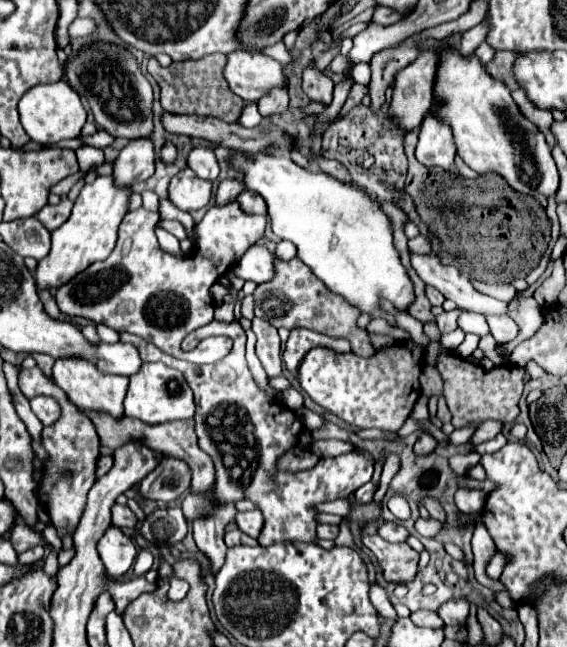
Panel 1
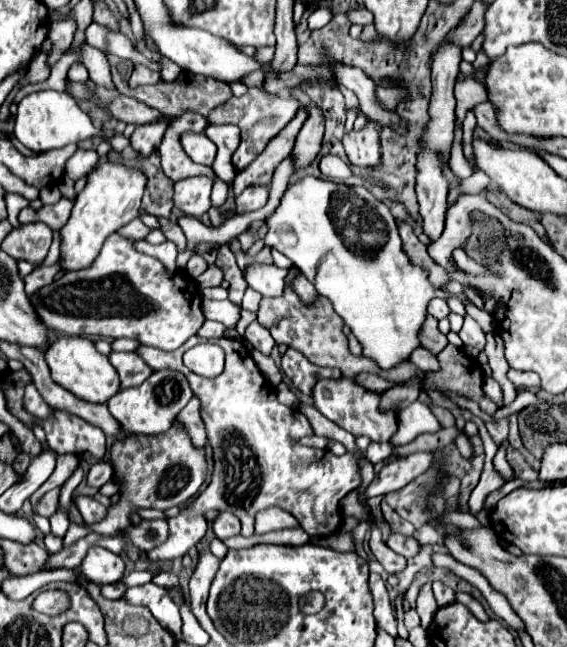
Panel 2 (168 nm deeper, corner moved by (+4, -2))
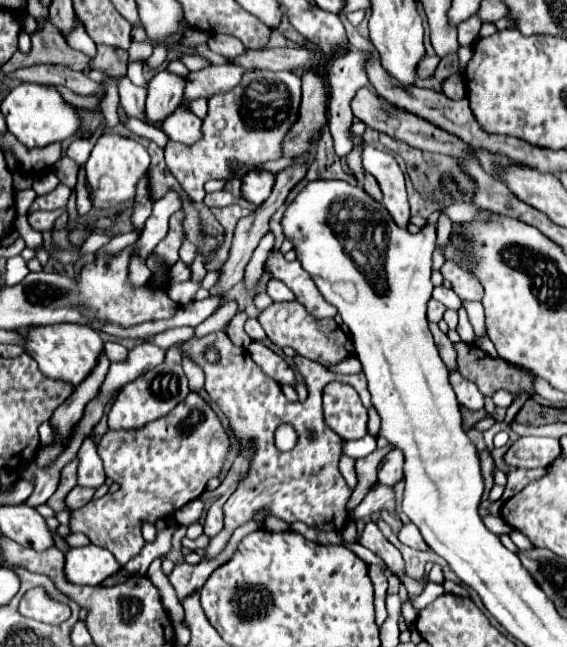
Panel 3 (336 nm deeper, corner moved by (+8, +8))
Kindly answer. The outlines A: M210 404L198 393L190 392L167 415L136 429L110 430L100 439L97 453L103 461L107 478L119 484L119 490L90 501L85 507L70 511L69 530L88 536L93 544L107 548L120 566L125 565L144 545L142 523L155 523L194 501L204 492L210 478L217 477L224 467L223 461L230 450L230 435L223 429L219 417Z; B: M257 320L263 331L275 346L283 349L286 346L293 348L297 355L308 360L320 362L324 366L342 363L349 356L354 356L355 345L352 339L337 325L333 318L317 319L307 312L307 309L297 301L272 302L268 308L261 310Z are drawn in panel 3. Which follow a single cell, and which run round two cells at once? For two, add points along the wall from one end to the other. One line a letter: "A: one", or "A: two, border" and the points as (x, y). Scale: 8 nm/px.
A: one
B: one

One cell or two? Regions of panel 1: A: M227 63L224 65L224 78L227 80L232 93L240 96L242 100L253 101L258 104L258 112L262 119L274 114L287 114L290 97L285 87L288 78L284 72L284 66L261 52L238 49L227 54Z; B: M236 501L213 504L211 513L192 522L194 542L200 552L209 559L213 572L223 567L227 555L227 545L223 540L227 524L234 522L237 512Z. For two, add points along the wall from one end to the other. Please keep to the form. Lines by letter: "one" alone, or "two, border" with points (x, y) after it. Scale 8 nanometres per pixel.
A: two, border (284, 87), (274, 86), (256, 102)
B: one

